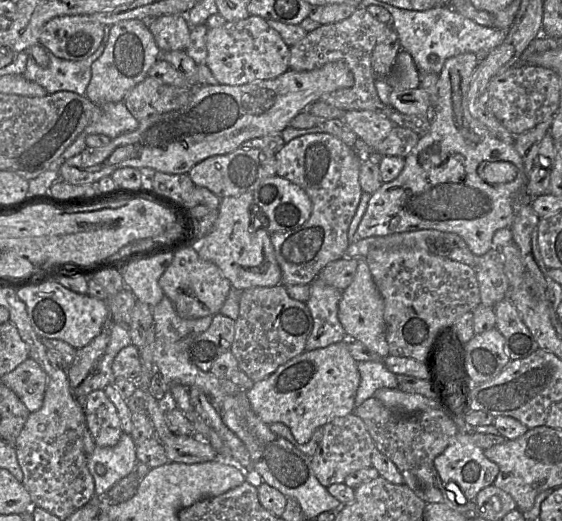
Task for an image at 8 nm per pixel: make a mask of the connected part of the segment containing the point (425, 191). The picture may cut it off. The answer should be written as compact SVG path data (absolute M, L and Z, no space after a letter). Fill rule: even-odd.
M464 53L445 62L439 74L438 100L431 113L427 111L429 131L420 137L415 148L404 158L401 173L394 180L382 183L371 195L354 241L432 229L459 235L474 255L481 256L493 248L492 239L497 230L511 227L513 202L525 190L528 175L515 143L494 136L469 111L468 92L480 59L477 54ZM425 147L438 149L438 153L422 158ZM498 161L516 166L517 176L514 180L489 184L481 178L478 167Z

